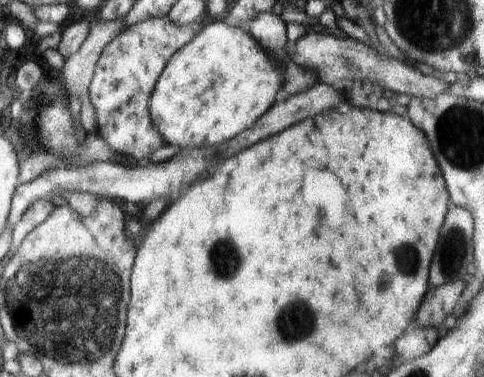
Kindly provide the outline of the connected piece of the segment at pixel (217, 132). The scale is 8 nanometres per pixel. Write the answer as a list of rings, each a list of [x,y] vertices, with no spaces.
[[[211,21],[198,34],[183,53],[174,53],[175,61],[166,65],[167,73],[158,77],[150,98],[155,129],[163,141],[179,149],[211,148],[250,128],[274,104],[285,78],[283,69],[276,67],[250,32],[229,21]]]

